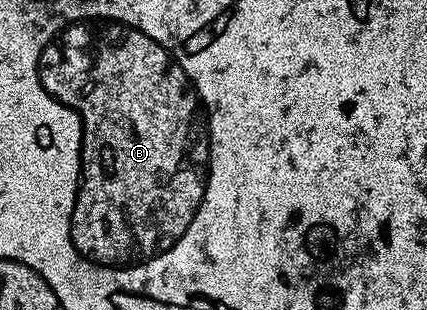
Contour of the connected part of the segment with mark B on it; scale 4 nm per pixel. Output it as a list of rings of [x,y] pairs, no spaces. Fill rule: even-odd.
[[[85,20],[64,27],[38,55],[38,69],[40,83],[49,96],[70,107],[84,123],[82,177],[72,213],[76,251],[91,262],[116,268],[116,258],[112,258],[116,250],[153,250],[155,254],[169,250],[176,243],[172,239],[172,210],[180,202],[172,202],[172,182],[168,182],[168,194],[164,194],[164,186],[156,186],[156,178],[176,174],[172,150],[208,150],[206,114],[184,69],[141,30],[107,20]],[[160,214],[168,214],[168,222],[156,222]],[[160,234],[168,234],[168,238],[160,242]]]

